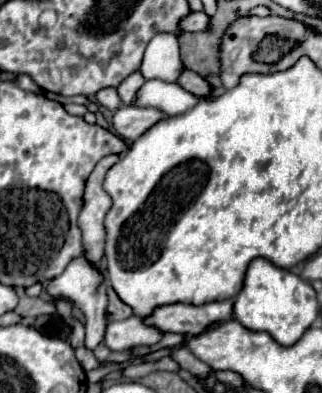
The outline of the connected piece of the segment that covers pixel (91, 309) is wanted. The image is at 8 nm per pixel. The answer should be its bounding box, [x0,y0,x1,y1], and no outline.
[47,258,107,350]

